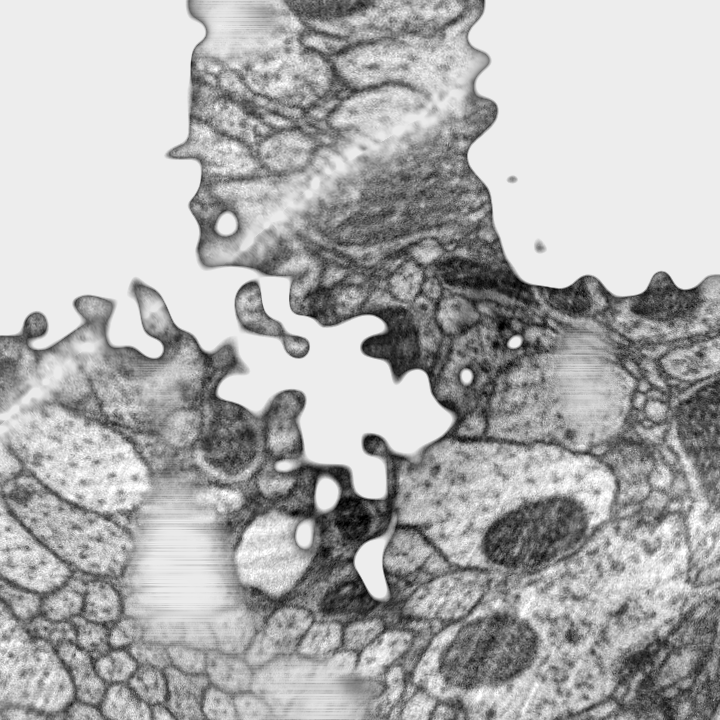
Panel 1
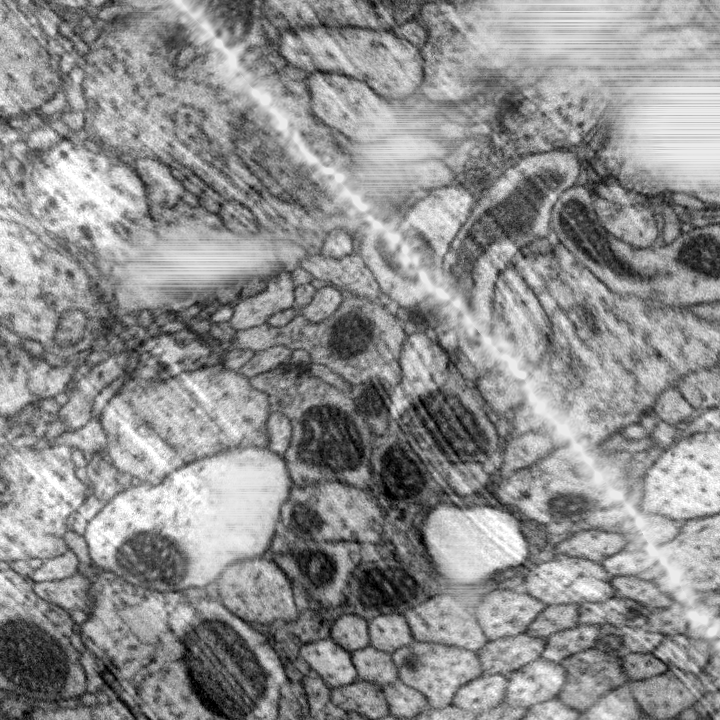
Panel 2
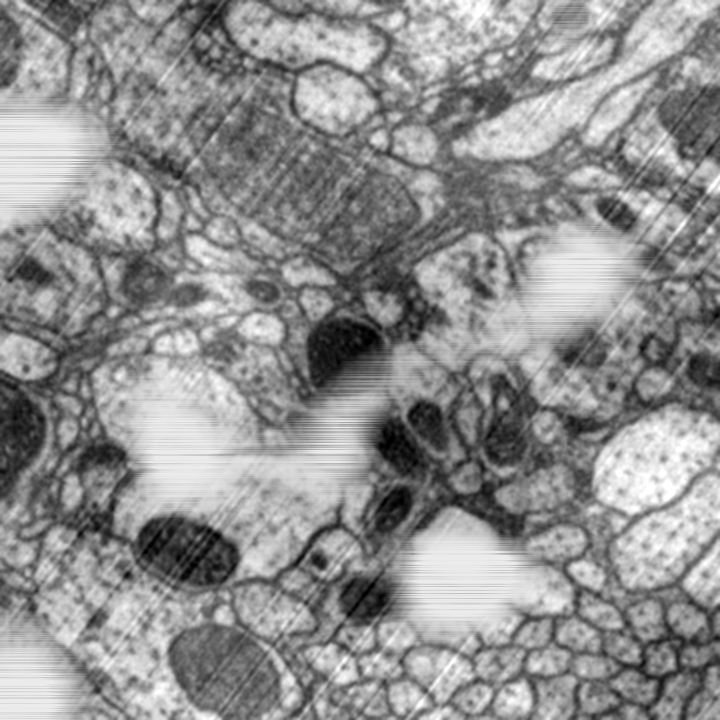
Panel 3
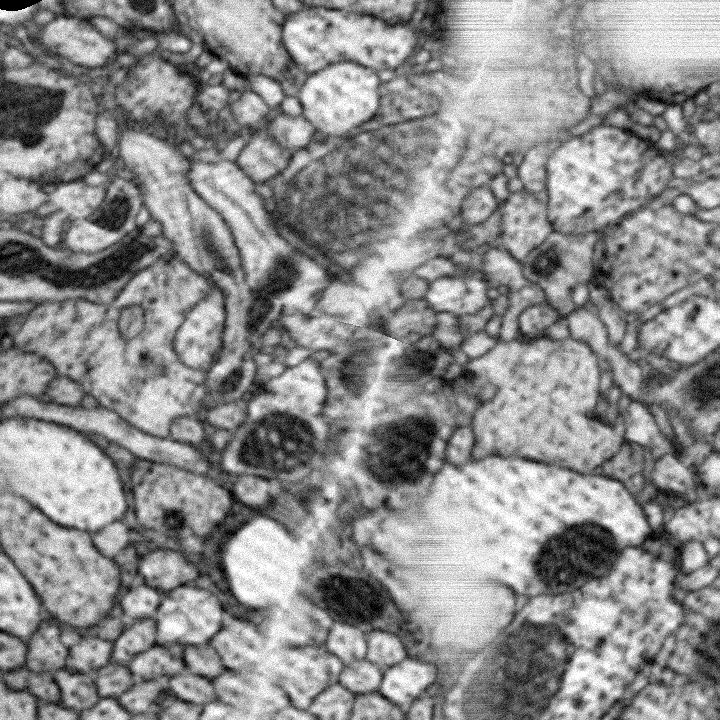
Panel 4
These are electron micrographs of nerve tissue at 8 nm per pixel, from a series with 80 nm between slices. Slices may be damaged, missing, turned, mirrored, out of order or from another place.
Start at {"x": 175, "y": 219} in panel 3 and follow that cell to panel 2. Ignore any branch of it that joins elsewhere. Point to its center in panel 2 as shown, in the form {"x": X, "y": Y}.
{"x": 165, "y": 190}

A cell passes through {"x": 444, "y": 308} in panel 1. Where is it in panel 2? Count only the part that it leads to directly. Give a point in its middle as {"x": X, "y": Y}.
{"x": 257, "y": 311}

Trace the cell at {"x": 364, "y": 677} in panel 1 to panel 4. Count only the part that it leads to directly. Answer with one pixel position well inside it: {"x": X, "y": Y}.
{"x": 401, "y": 684}

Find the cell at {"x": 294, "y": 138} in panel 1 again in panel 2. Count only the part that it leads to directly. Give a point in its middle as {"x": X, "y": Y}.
{"x": 428, "y": 174}

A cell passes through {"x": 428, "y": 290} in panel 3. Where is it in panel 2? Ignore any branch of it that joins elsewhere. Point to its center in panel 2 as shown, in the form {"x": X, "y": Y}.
{"x": 519, "y": 324}

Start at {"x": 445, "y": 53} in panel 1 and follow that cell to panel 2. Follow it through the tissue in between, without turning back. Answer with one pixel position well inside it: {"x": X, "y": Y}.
{"x": 387, "y": 65}

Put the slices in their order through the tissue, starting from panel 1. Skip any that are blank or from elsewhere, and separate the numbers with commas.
1, 3, 4, 2

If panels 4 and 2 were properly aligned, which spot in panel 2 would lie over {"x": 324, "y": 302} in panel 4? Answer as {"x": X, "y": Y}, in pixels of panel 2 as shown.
{"x": 369, "y": 275}

